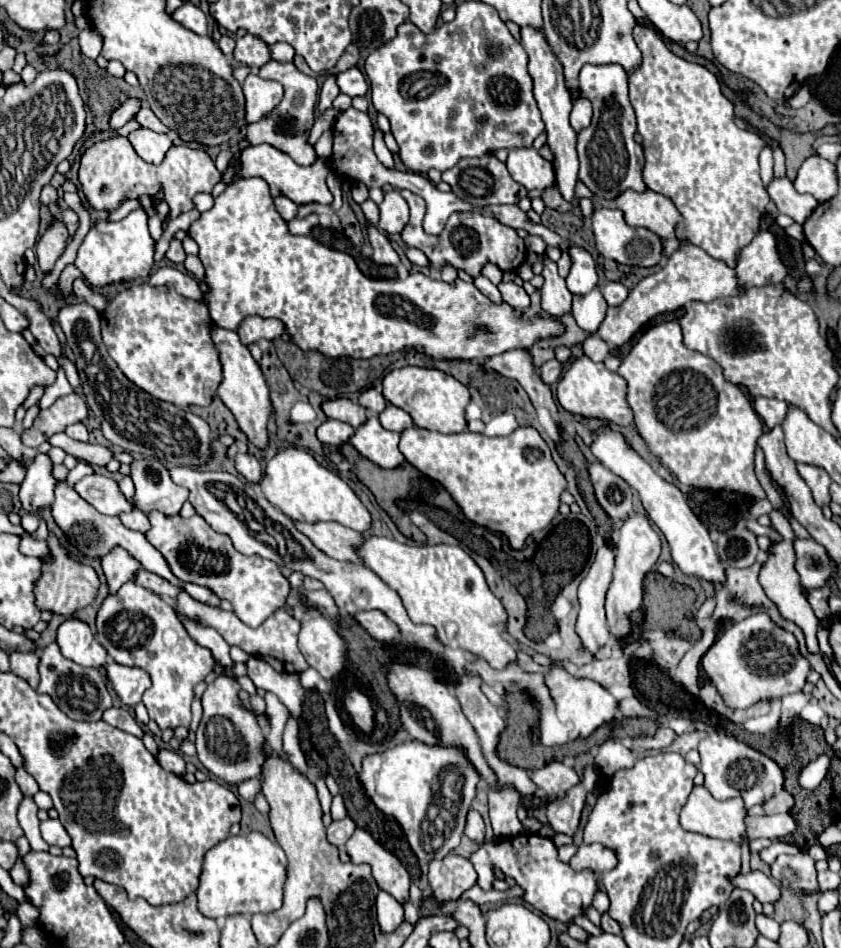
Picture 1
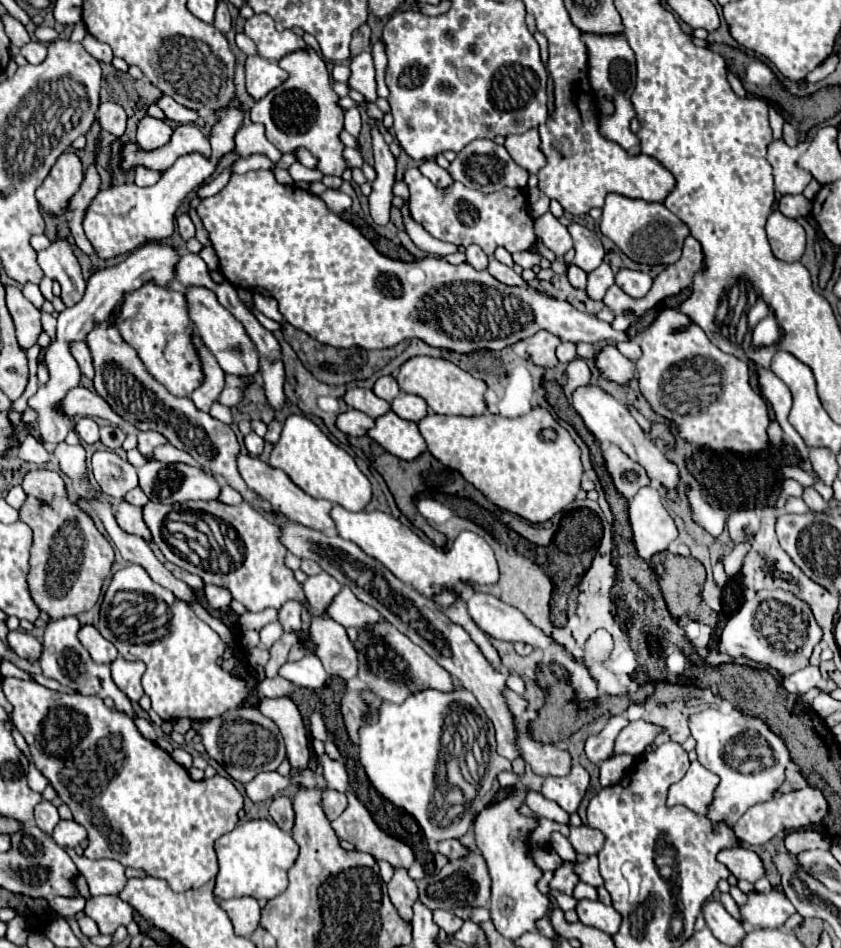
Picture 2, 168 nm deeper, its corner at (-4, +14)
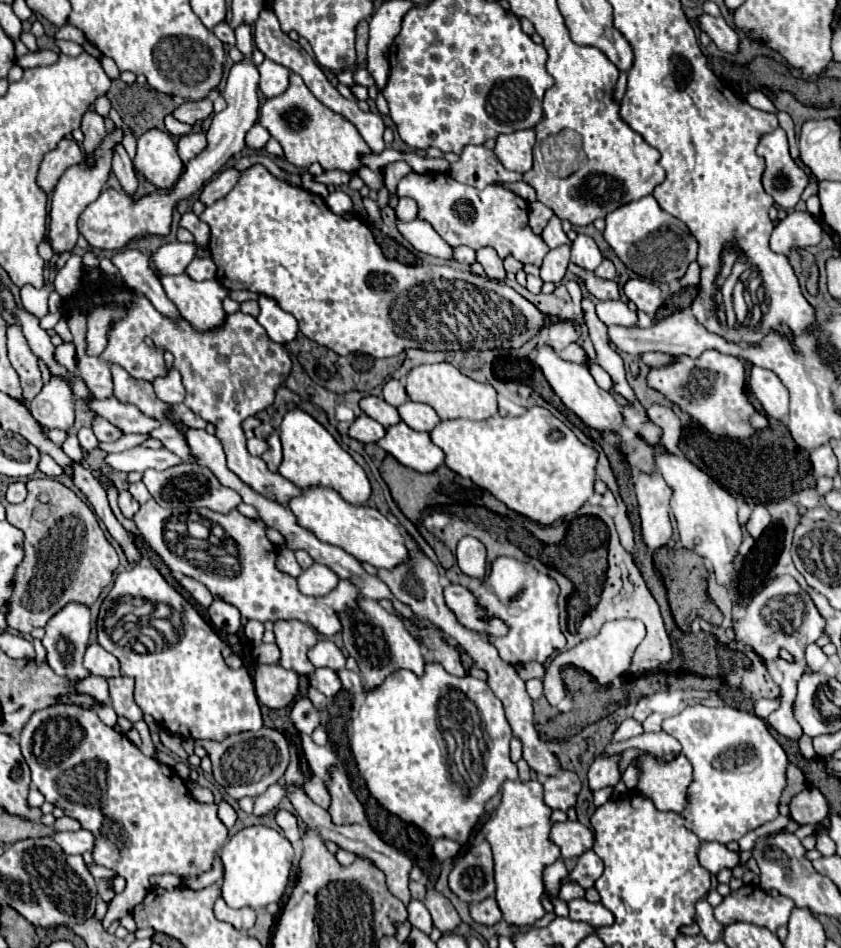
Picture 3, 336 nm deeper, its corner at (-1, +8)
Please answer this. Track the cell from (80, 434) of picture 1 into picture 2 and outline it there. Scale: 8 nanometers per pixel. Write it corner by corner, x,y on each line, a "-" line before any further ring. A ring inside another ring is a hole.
81,418
75,424
75,432
79,434
79,438
87,444
95,444
99,442
99,426
91,420
91,418

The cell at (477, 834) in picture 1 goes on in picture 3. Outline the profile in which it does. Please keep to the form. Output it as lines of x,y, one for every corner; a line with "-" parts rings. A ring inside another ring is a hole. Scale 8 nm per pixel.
506,780
498,810
480,830
494,854
494,898
502,920
514,928
532,926
546,914
542,908
544,868
560,858
560,848
550,840
550,814
552,810
542,800
542,784
538,780

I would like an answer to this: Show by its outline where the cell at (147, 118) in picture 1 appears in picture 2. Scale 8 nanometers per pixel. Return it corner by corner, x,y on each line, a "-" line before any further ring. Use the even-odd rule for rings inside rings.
161,96
161,100
157,102
159,108
163,108
163,112
167,114
169,120
173,120
175,124
191,124
197,120
197,112
191,110
191,108
185,108
181,104
177,104
173,98
169,96

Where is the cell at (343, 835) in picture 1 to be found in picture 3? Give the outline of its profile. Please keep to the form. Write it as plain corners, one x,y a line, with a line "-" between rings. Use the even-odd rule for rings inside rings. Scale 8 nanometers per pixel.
306,780
304,782
304,792
312,798
312,802
316,802
320,808
328,810
330,808
330,794
328,794
328,788
318,780

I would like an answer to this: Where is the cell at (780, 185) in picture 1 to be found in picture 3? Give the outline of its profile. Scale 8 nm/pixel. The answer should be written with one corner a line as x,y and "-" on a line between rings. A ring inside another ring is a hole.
776,128
772,134
764,134
758,144
758,154
766,160
766,170
762,176
764,190
776,200
778,206
786,210
794,208
808,184
808,176
790,158
786,132

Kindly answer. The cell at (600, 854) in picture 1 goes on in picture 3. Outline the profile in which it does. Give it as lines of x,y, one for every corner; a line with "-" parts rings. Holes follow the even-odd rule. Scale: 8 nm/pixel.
578,820
554,824
550,838
562,850
562,858
578,858
594,846
594,834

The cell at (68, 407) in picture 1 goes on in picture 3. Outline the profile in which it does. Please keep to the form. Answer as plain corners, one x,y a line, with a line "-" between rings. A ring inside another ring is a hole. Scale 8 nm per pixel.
116,398
90,400
88,408
94,414
110,420
110,424
114,424
116,428
122,428
122,434
148,434
150,430
154,430
154,428
158,428
162,424
160,420
146,418
132,404
120,404

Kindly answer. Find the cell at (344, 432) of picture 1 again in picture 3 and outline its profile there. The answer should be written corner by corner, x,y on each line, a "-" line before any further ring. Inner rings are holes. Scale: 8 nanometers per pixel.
358,416
350,430
348,430
350,438
368,444
368,442
378,442
384,436
384,426
380,426
376,420
372,420
370,416

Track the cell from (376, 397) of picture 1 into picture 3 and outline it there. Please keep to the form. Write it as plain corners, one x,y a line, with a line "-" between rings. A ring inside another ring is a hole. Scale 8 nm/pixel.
388,380
382,388
382,396
390,406
400,406
408,400
408,394
406,394
404,386
400,386
398,380

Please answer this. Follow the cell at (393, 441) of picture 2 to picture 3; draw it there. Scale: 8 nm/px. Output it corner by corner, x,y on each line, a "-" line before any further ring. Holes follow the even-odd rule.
404,422
388,426
378,446
416,472
432,472
444,462
444,452
430,442
428,432
416,432

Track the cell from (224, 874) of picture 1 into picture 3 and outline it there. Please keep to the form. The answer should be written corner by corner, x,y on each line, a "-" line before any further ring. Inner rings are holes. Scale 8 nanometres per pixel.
248,826
234,834
220,852
224,864
224,884
222,898
230,908
260,908
270,902
280,902
284,888
290,878
290,868
294,860
292,844
276,830
266,826

